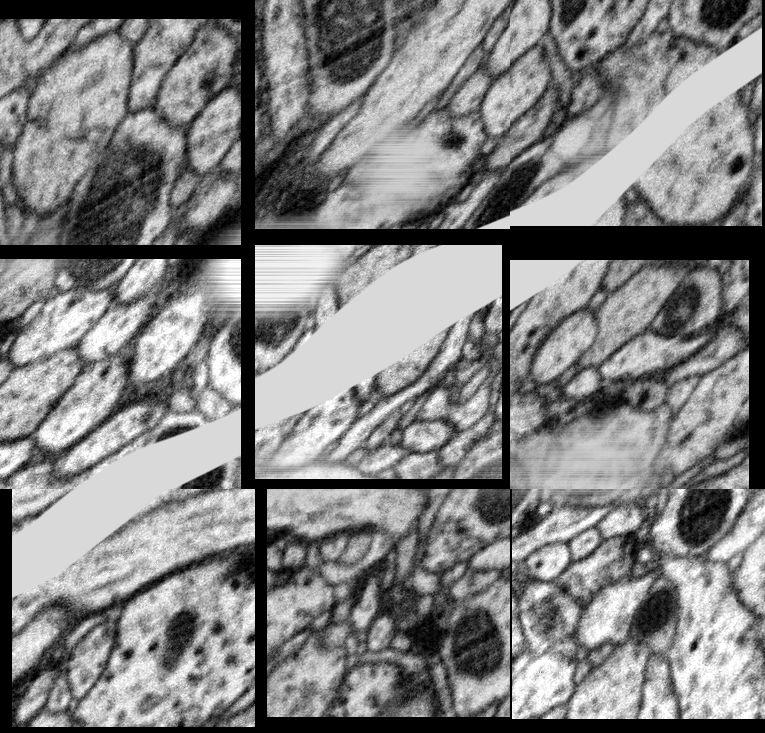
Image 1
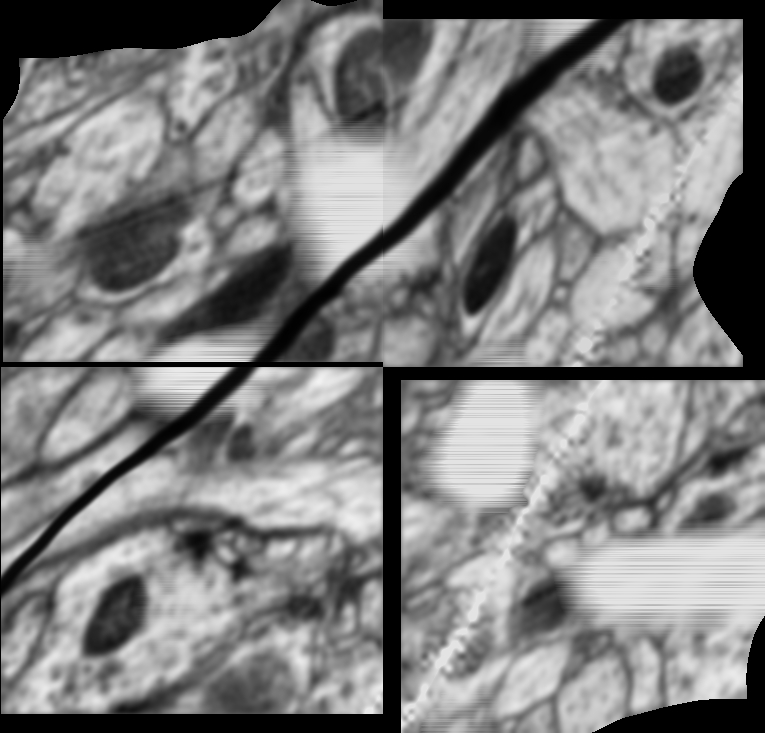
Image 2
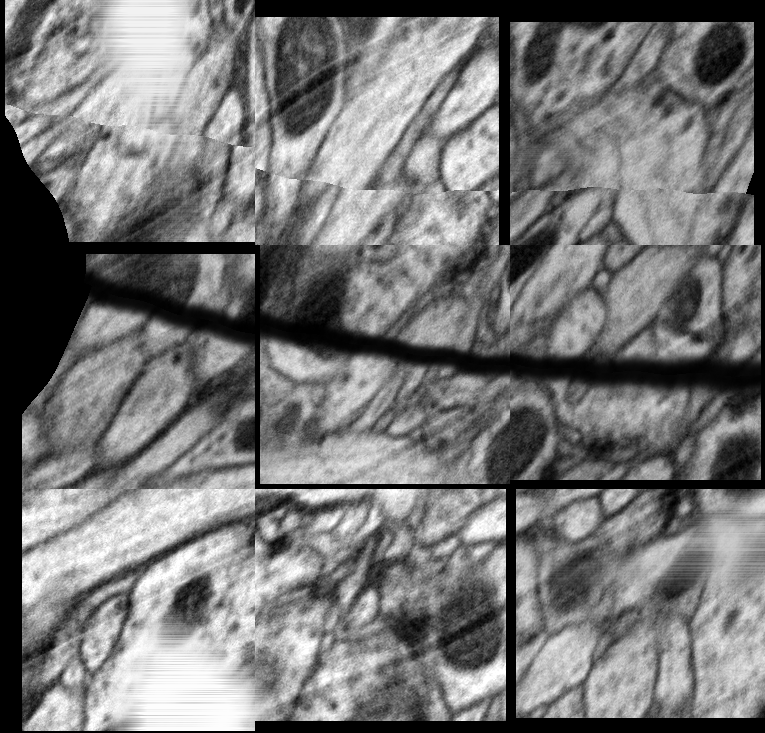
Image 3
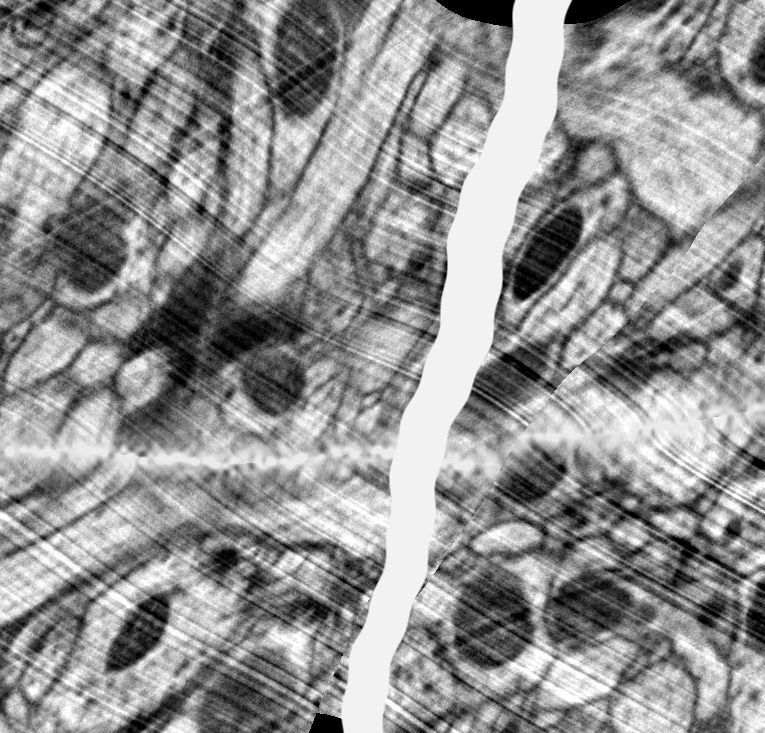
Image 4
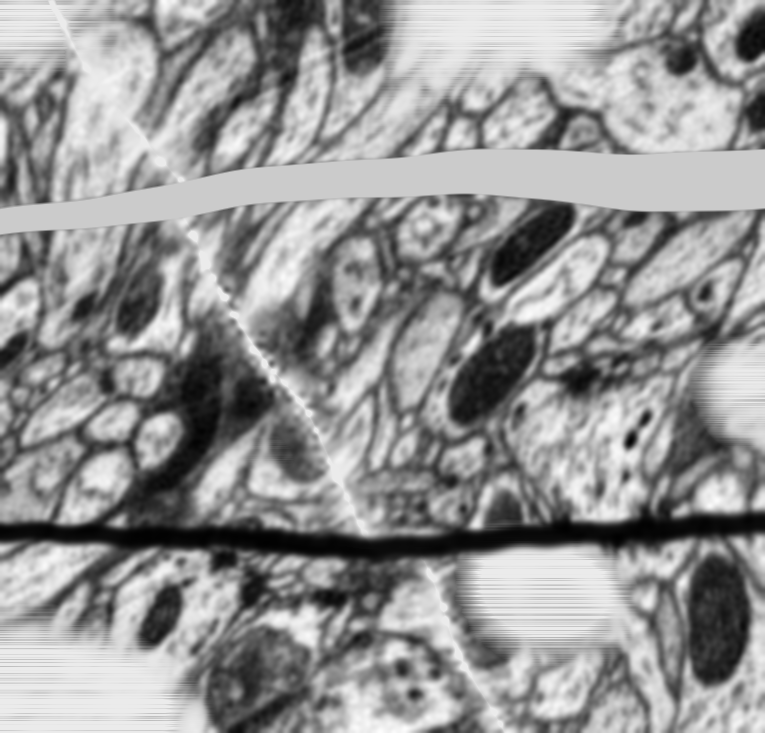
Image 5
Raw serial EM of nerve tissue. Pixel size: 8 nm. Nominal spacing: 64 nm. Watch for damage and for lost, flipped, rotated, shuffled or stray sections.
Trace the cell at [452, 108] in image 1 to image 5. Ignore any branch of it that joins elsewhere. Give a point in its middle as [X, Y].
[463, 136]

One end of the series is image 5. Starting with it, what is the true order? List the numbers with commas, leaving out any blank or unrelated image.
5, 4, 2, 3, 1

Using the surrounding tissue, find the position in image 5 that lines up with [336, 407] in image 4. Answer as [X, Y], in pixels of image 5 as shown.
[367, 442]

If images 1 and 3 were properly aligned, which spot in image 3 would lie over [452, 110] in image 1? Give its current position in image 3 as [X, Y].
[408, 169]

